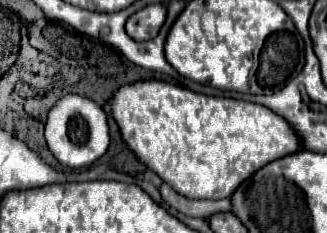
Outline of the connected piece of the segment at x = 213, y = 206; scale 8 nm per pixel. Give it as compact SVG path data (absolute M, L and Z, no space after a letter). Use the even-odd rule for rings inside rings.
M162 183L160 185L160 195L162 199L178 209L180 213L184 215L190 215L190 217L208 217L212 213L218 213L218 211L230 211L230 201L228 199L218 199L218 201L198 201L198 199L186 199L182 195L178 195L170 185Z

